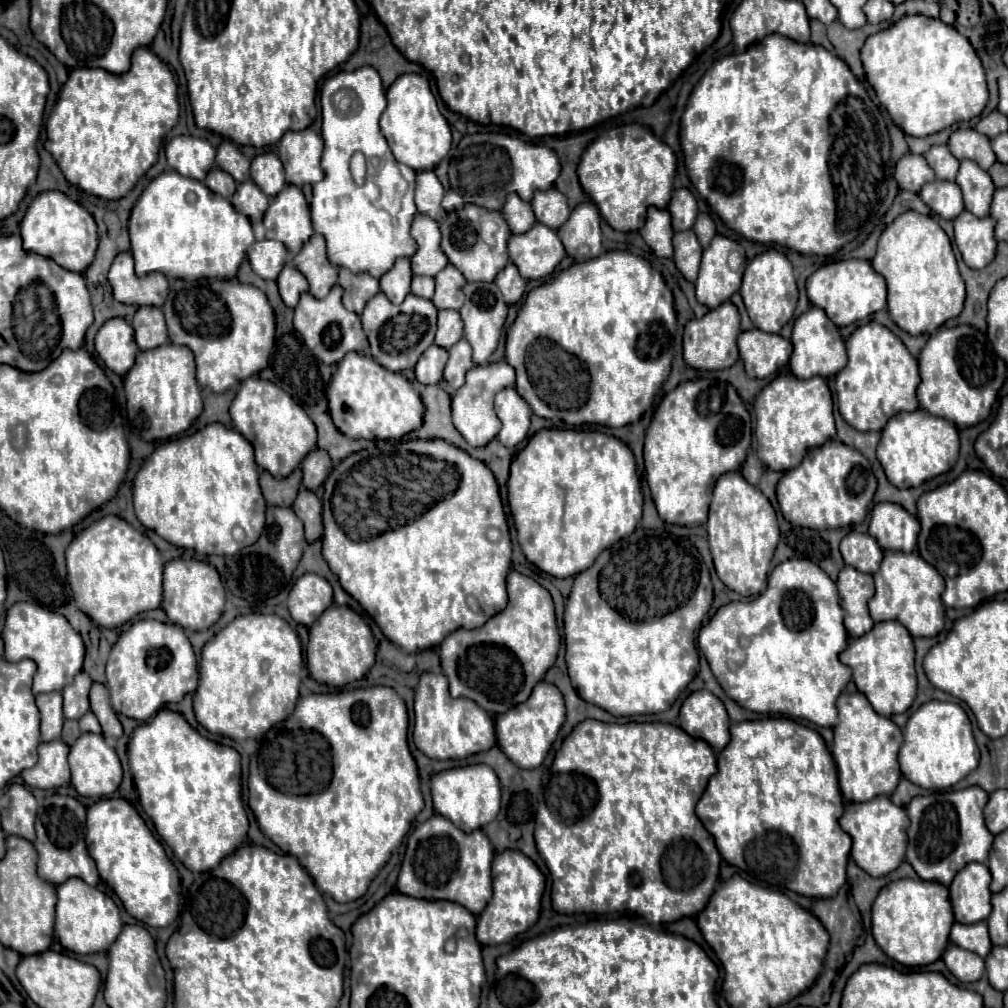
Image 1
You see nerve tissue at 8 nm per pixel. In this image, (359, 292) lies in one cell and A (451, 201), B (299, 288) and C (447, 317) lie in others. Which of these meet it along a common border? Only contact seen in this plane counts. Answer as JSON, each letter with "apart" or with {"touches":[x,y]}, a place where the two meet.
{"A":"apart","B":"apart","C":"apart"}

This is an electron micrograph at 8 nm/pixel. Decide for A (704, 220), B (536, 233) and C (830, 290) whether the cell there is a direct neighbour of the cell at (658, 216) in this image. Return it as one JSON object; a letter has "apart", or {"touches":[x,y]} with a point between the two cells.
{"A":"apart","B":"apart","C":"apart"}

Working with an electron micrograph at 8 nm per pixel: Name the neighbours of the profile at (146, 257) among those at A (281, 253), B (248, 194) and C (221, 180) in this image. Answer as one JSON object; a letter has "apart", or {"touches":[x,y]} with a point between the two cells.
{"A":{"touches":[248,248]},"B":{"touches":[241,212]},"C":{"touches":[214,191]}}

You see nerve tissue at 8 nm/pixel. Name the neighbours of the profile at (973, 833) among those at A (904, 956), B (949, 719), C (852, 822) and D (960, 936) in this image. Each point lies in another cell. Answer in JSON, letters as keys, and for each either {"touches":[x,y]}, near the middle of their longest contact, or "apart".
{"A":{"touches":[934,881]},"B":{"touches":[945,789]},"C":{"touches":[907,832]},"D":"apart"}

